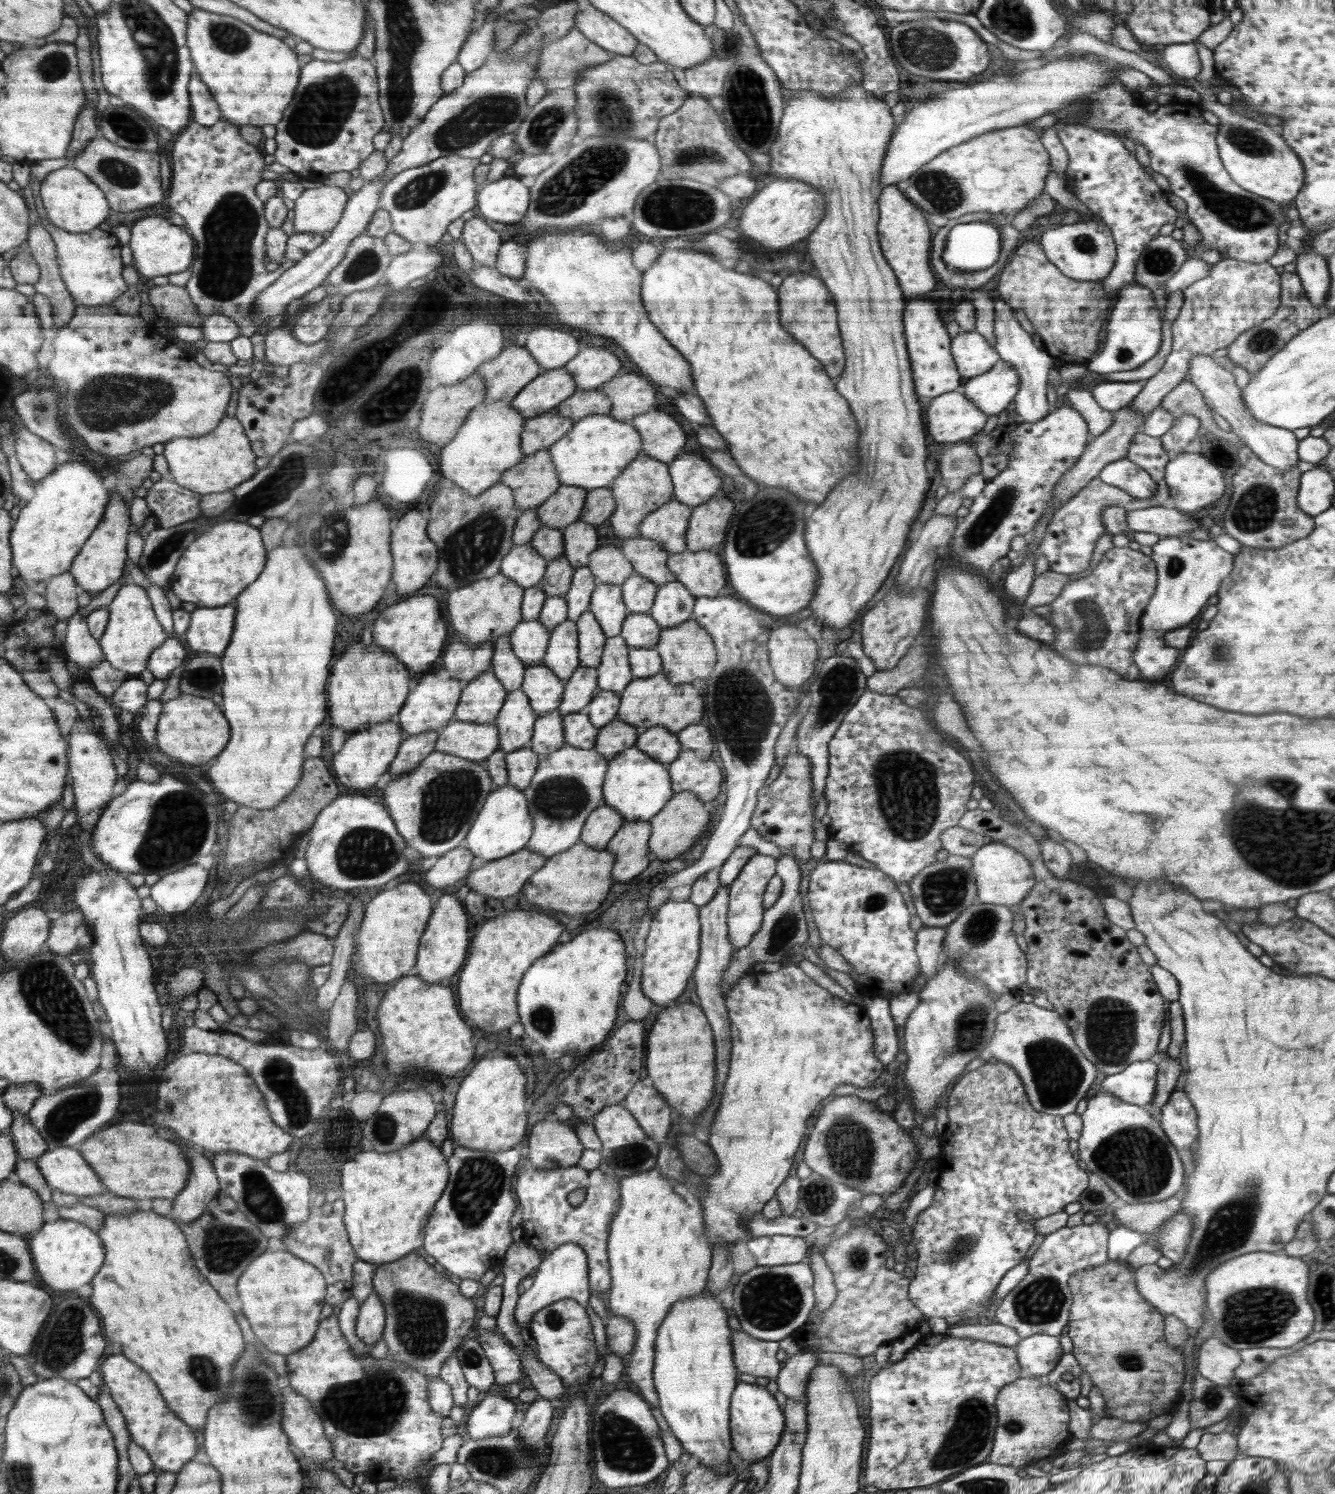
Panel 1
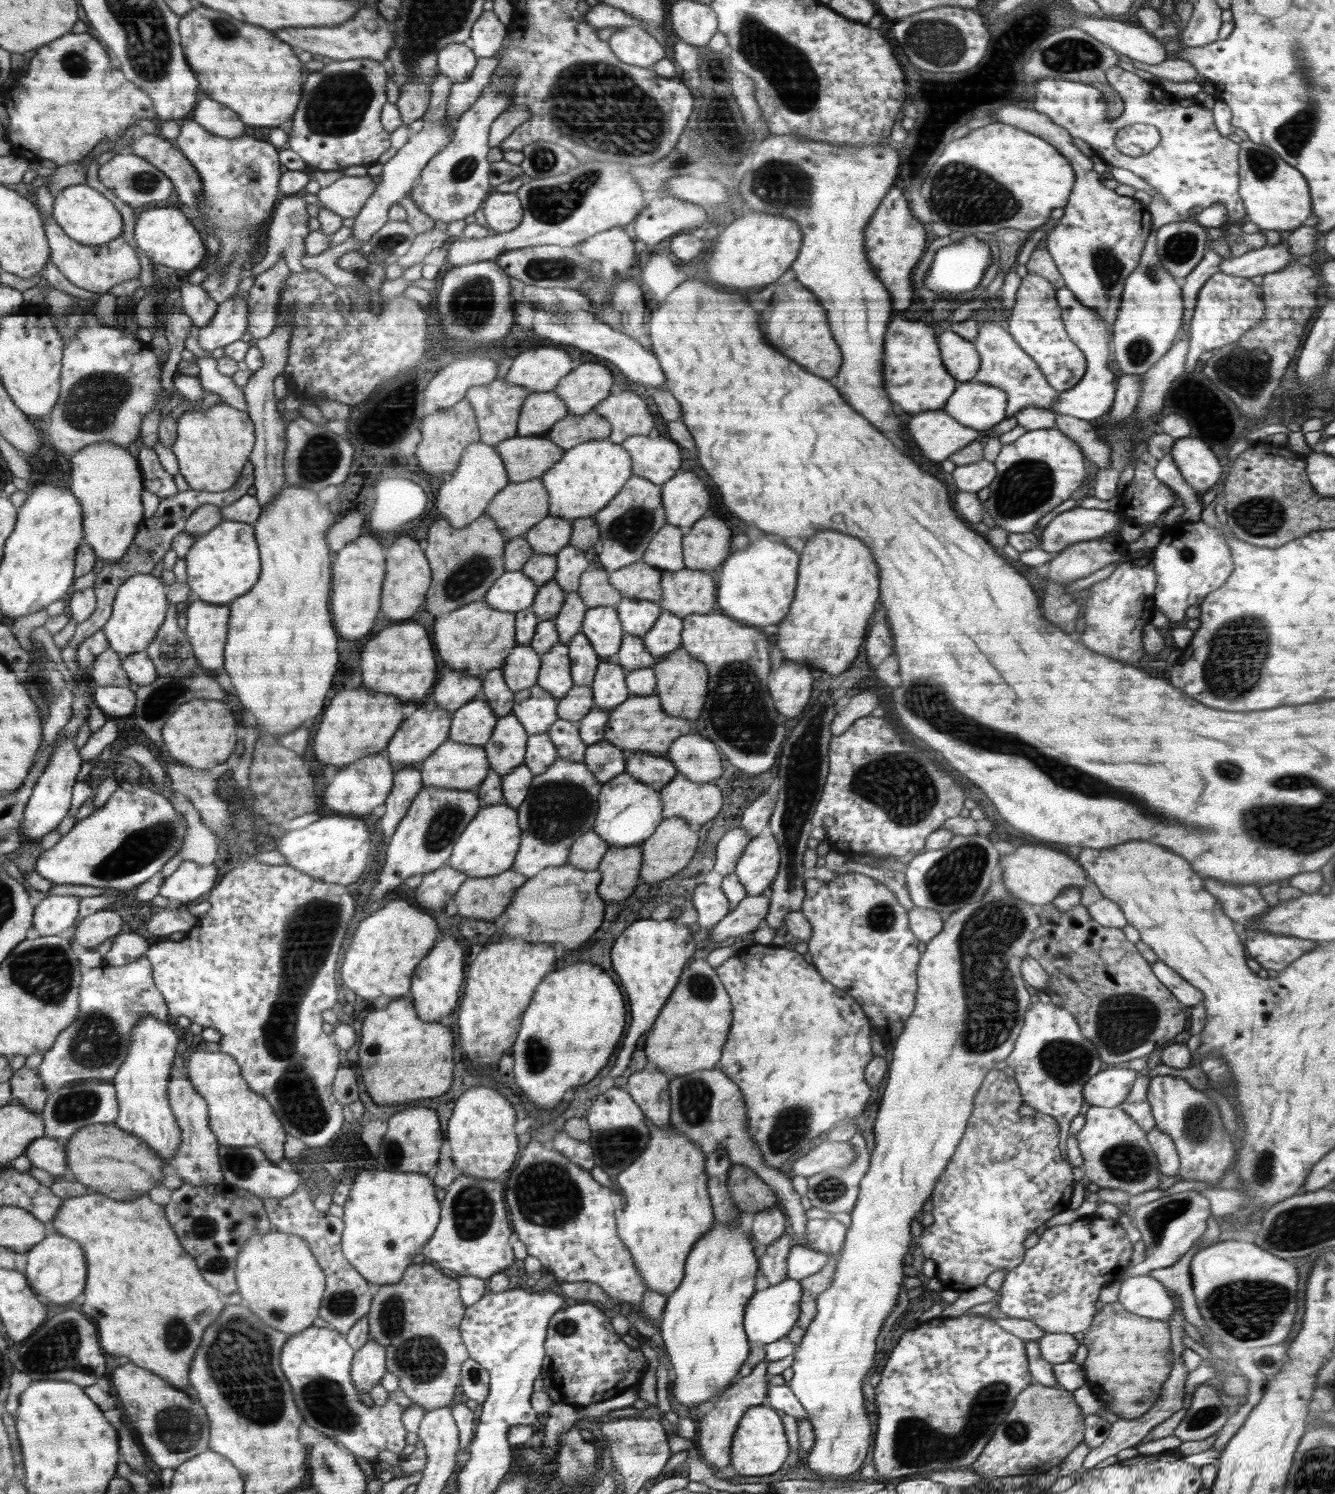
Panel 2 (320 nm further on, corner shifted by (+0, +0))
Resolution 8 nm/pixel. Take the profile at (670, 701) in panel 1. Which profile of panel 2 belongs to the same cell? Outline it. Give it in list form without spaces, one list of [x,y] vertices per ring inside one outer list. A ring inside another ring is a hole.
[[[632,695],[623,704],[610,710],[610,722],[604,731],[603,740],[622,748],[627,753],[641,751],[656,756],[667,756],[670,745],[680,736],[687,735],[690,730],[690,720],[667,714],[658,695]]]

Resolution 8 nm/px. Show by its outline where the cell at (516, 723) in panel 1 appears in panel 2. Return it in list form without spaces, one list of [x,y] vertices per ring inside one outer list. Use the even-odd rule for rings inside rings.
[[[510,714],[498,718],[498,726],[484,744],[491,770],[500,776],[510,774],[516,767],[526,763],[527,739],[530,734],[519,717]]]

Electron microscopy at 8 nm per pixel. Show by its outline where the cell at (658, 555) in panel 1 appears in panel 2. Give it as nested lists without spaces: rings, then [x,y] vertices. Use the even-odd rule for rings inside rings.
[[[643,559],[611,572],[610,583],[626,598],[659,603],[663,596],[662,571]]]

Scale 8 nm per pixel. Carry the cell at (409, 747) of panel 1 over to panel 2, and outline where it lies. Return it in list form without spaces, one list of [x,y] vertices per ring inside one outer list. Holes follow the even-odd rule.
[[[404,766],[395,771],[394,790],[384,803],[386,812],[380,816],[380,828],[386,838],[390,838],[397,829],[416,795],[423,788],[421,772],[418,766]]]

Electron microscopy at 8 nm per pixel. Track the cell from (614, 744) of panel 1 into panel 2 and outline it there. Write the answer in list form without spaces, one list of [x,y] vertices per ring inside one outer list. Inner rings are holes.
[[[602,740],[587,748],[583,762],[594,773],[596,780],[604,784],[615,776],[623,774],[627,764],[626,755],[627,752],[622,748]]]

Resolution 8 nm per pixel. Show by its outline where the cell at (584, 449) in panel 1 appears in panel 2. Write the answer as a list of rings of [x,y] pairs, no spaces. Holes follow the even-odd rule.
[[[610,439],[602,441],[588,441],[578,447],[571,448],[563,455],[563,458],[542,476],[544,486],[547,487],[547,493],[550,497],[551,508],[548,511],[550,516],[559,516],[574,521],[577,518],[596,515],[602,511],[620,491],[627,485],[627,481],[634,475],[634,461],[630,453],[623,448],[622,444],[614,444]]]

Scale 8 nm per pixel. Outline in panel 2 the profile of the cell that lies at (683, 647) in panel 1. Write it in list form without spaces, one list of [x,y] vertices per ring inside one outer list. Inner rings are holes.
[[[682,646],[653,664],[652,670],[656,677],[655,694],[659,696],[667,714],[688,720],[696,720],[700,716],[706,703],[706,686],[710,686],[710,674],[706,674],[706,667],[707,664],[696,660]]]

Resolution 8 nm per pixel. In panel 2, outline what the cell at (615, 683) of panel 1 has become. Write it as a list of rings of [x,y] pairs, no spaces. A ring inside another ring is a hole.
[[[615,659],[600,661],[598,668],[593,678],[593,684],[591,685],[593,693],[593,708],[604,708],[611,710],[620,706],[628,699],[628,692],[626,690],[626,684],[624,684],[624,678],[626,676],[626,670],[622,665],[617,663]]]

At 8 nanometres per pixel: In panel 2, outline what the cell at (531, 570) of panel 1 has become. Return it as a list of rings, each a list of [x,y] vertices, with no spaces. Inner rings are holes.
[[[506,570],[495,580],[494,586],[487,592],[485,601],[490,608],[515,613],[531,607],[535,603],[538,590],[535,581],[521,570]]]

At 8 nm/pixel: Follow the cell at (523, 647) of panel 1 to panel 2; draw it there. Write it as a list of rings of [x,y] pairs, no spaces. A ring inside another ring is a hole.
[[[529,644],[516,645],[501,667],[508,689],[516,694],[538,684],[542,656]]]

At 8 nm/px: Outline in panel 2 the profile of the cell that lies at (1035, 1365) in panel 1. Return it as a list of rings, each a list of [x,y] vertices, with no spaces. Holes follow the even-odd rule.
[[[1045,1333],[1039,1338],[1040,1356],[1042,1360],[1050,1362],[1053,1366],[1072,1361],[1080,1345],[1079,1337],[1066,1333]]]

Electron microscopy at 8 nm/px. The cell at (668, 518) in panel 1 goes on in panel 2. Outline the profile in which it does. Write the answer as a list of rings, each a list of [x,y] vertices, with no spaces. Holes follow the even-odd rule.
[[[665,523],[648,545],[643,561],[656,569],[678,572],[686,567],[683,560],[683,536],[685,531],[679,526]]]

